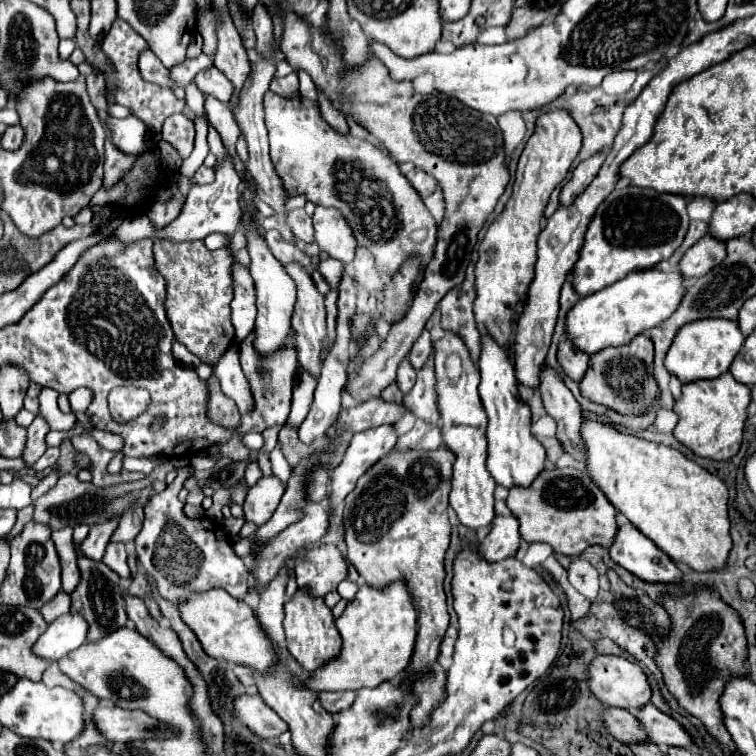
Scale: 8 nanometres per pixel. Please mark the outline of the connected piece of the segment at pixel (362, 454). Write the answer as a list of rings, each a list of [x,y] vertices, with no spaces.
[[[380,425],[380,427],[376,427],[376,429],[368,429],[368,431],[362,431],[362,433],[354,433],[354,435],[352,435],[352,441],[350,441],[346,453],[344,453],[342,463],[340,463],[338,467],[332,469],[332,473],[330,473],[330,479],[332,479],[332,491],[330,491],[330,509],[332,509],[332,519],[330,519],[330,523],[338,526],[341,536],[344,534],[344,529],[343,518],[338,515],[340,501],[344,501],[344,497],[346,497],[346,495],[356,487],[358,477],[364,475],[368,467],[372,467],[380,457],[388,455],[390,449],[394,449],[396,439],[398,439],[398,435],[396,435],[394,425]]]

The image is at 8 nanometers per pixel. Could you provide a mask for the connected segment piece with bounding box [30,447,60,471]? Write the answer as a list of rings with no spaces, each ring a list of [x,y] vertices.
[[[48,447],[48,449],[44,451],[44,455],[42,455],[30,469],[32,469],[32,471],[44,471],[46,467],[52,467],[52,465],[56,463],[56,459],[58,459],[58,453],[60,453],[58,447]]]

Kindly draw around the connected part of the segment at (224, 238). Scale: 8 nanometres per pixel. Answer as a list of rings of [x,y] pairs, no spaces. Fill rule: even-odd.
[[[210,233],[206,239],[204,239],[204,243],[206,243],[206,247],[208,249],[220,249],[220,247],[226,247],[228,245],[228,235],[224,235],[224,233]]]

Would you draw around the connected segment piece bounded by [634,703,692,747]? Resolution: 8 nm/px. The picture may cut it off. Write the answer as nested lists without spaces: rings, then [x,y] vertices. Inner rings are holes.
[[[646,703],[644,707],[634,711],[638,723],[648,735],[648,741],[654,745],[674,745],[674,747],[690,747],[692,739],[682,729],[680,723],[676,723],[672,717],[658,711],[652,703]]]

